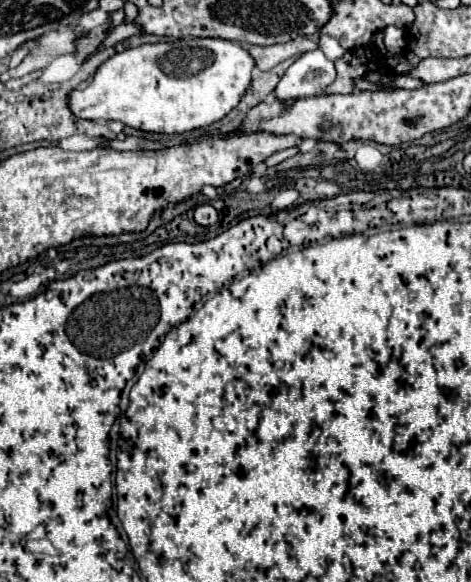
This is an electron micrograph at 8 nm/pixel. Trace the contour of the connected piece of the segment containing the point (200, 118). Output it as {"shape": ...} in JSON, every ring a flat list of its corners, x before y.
{"shape":[[179,39,129,47,101,63,83,89,69,93,69,109,81,119,121,121,145,133,185,133,223,119,247,91,251,71,247,49,225,39]]}

